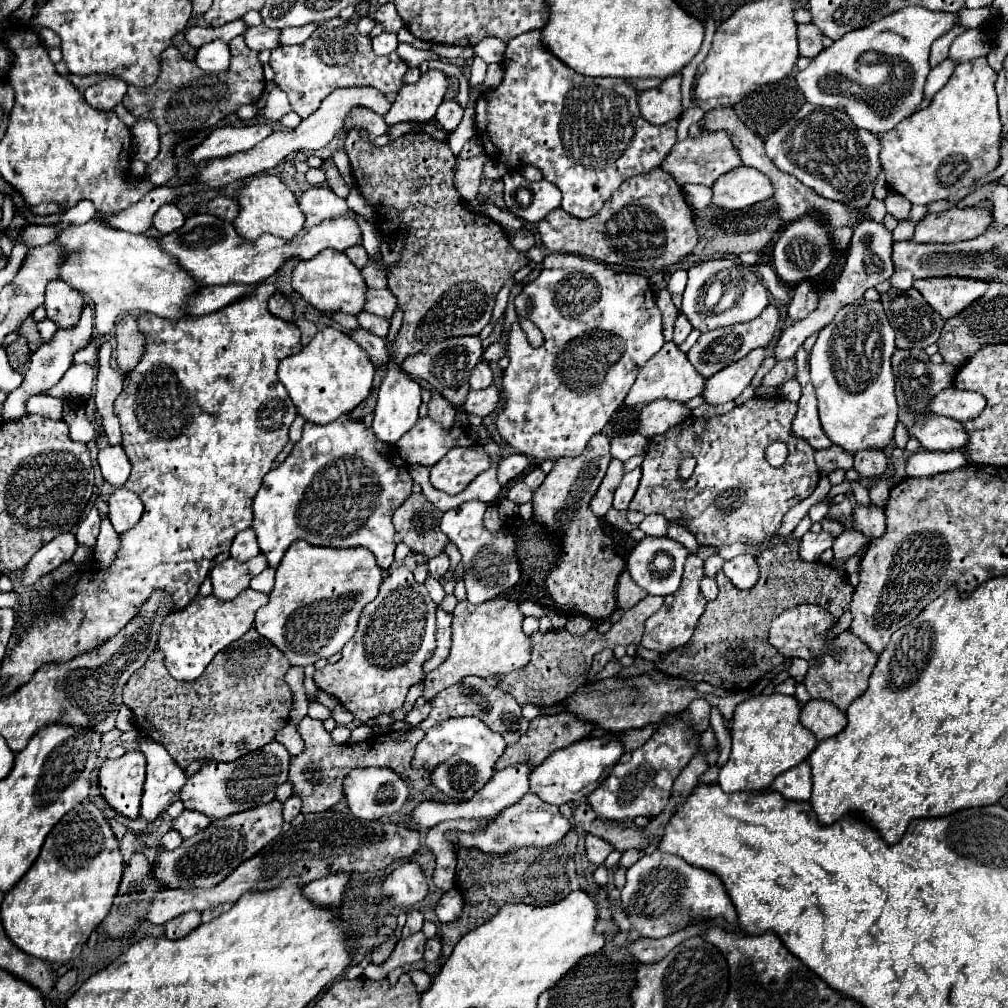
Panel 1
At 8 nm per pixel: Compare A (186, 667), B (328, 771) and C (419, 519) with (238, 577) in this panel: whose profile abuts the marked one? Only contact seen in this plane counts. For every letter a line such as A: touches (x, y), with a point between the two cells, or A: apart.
A: touches (231, 598)
B: apart
C: apart

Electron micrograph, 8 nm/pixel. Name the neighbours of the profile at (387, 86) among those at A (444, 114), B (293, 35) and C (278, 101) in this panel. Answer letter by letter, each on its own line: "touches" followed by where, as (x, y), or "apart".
A: apart
B: touches (301, 43)
C: touches (285, 93)

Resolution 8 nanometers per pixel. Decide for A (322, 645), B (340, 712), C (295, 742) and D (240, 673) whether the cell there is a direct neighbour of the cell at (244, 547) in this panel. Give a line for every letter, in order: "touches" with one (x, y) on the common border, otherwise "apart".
A: apart
B: apart
C: apart
D: apart

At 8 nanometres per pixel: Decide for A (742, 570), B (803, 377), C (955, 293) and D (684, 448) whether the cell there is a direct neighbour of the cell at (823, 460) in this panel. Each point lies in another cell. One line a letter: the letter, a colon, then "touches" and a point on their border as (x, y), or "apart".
A: apart
B: touches (822, 448)
C: apart
D: touches (816, 463)

